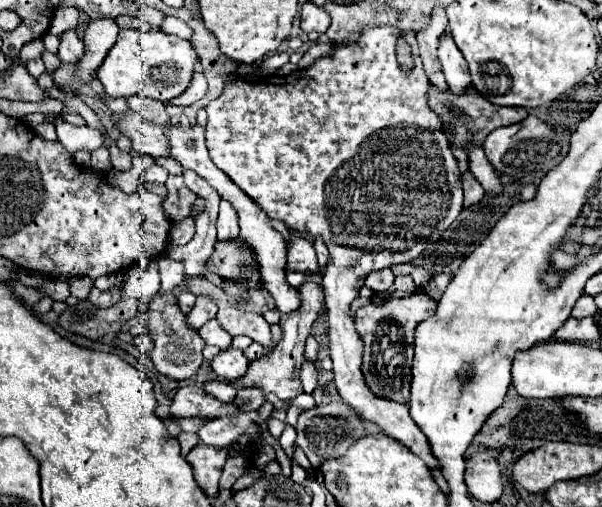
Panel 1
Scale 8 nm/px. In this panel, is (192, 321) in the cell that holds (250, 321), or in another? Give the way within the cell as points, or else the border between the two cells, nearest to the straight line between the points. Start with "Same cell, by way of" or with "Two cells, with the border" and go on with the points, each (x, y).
Two cells, with the border (197, 297), (209, 297), (214, 303), (217, 304), (217, 318)

